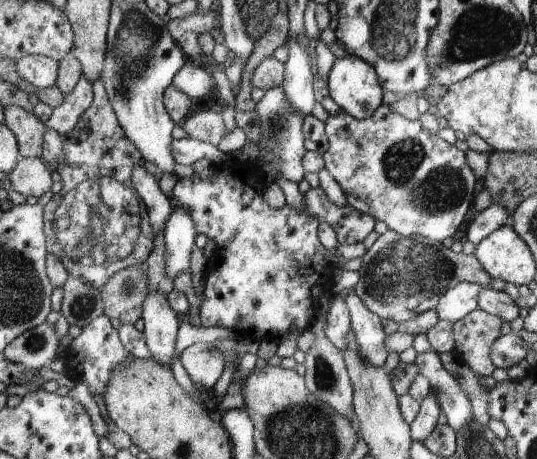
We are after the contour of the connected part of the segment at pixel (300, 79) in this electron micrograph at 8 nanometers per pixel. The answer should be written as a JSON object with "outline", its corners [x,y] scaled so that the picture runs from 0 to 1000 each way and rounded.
{"outline":[[[540,81],[533,102],[538,109],[538,129],[529,139],[529,172],[523,190],[547,240],[570,255],[579,251],[579,240],[587,231],[583,179],[592,163],[583,161],[575,142],[572,102]]]}

